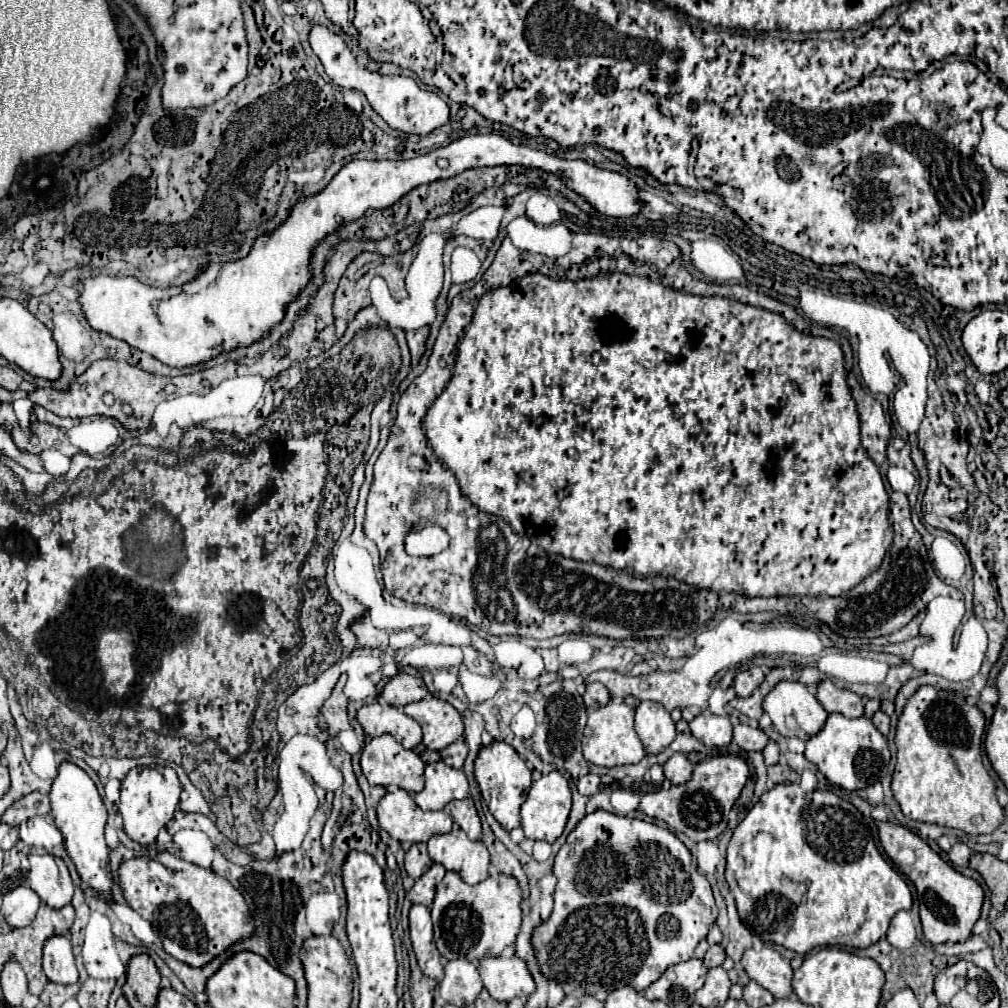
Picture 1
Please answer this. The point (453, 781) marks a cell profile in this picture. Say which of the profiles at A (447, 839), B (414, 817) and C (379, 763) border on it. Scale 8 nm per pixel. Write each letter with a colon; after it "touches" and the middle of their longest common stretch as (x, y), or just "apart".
A: apart
B: touches (424, 809)
C: touches (424, 781)

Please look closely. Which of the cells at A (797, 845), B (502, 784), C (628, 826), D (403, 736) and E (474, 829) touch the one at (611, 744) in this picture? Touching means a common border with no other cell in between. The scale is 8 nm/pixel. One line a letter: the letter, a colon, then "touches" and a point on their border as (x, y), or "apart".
A: apart
B: apart
C: apart
D: apart
E: apart

